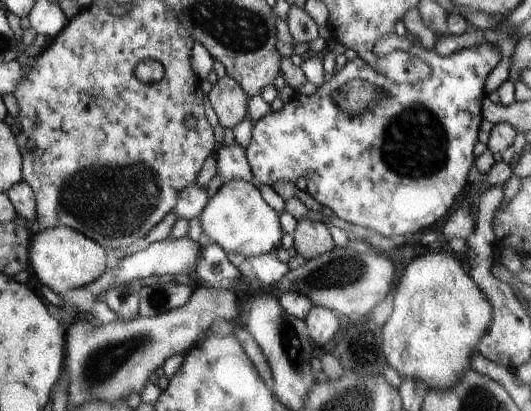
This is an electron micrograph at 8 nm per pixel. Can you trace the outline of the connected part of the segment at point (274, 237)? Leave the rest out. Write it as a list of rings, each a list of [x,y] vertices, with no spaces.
[[[242,179],[227,180],[214,187],[209,201],[199,214],[202,237],[215,242],[224,252],[235,252],[242,256],[258,256],[280,246],[282,230],[279,215],[262,199],[260,191]]]

